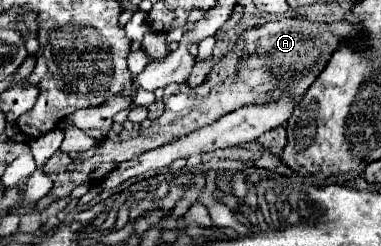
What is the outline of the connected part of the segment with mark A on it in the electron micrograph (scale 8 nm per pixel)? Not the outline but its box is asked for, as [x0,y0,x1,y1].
[45,18,361,200]

